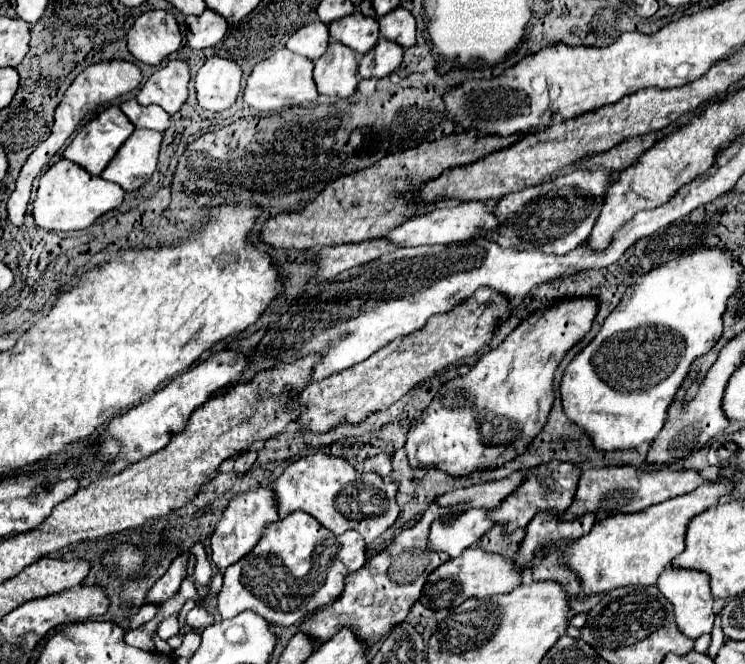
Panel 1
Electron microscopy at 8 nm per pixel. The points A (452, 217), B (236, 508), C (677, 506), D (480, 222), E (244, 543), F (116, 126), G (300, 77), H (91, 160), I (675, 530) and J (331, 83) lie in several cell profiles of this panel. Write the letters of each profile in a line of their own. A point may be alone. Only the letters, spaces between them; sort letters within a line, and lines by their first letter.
A D
B E
C I
F H
G
J

